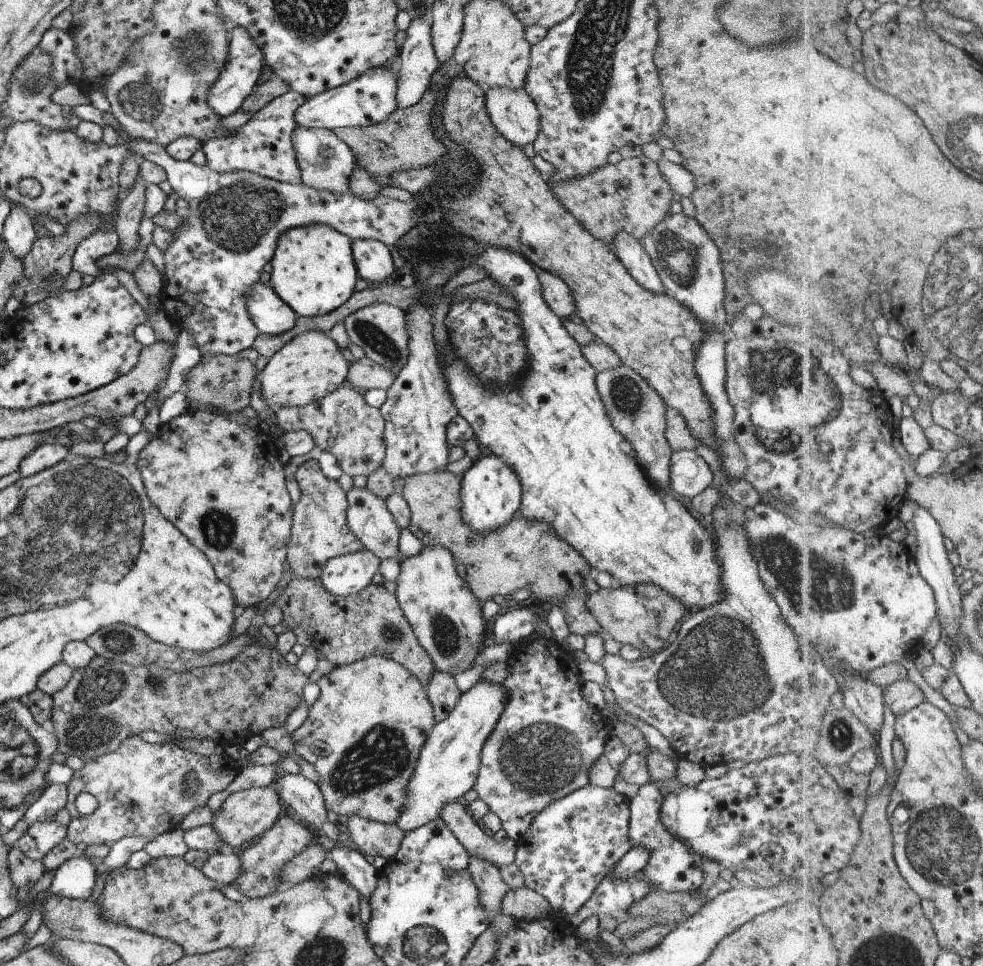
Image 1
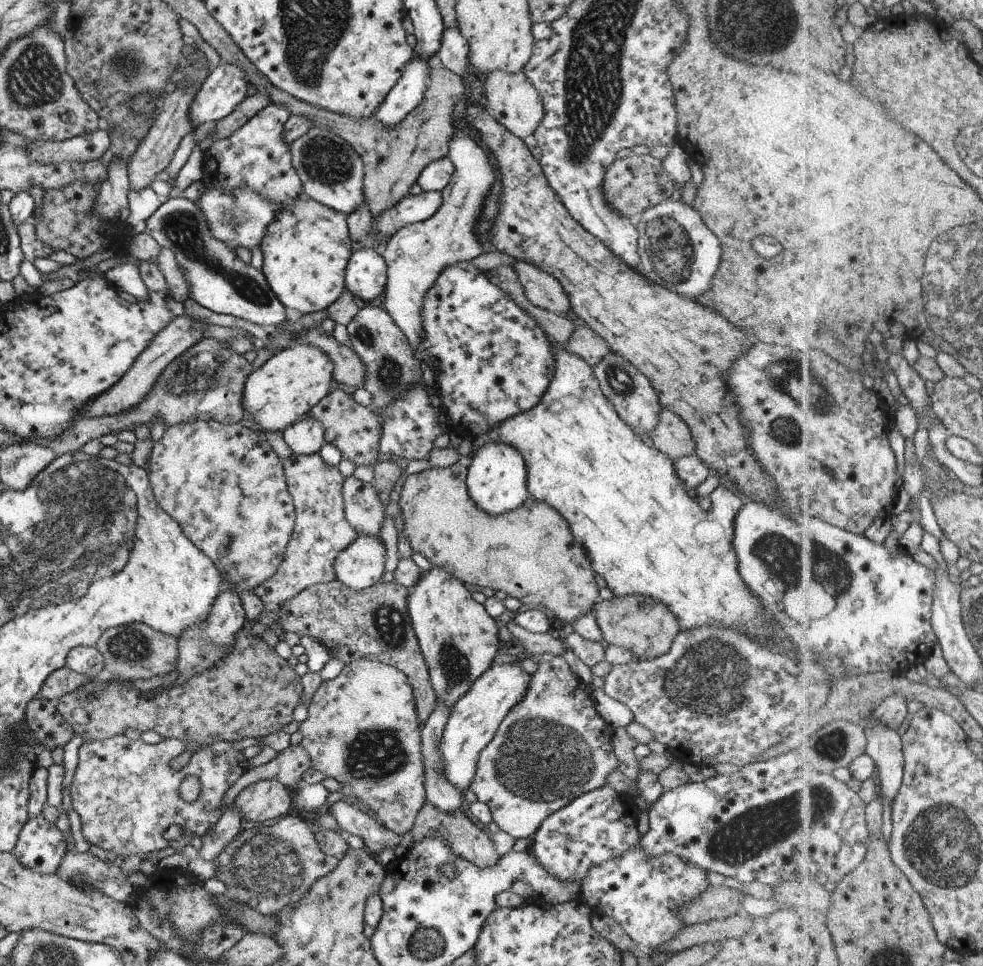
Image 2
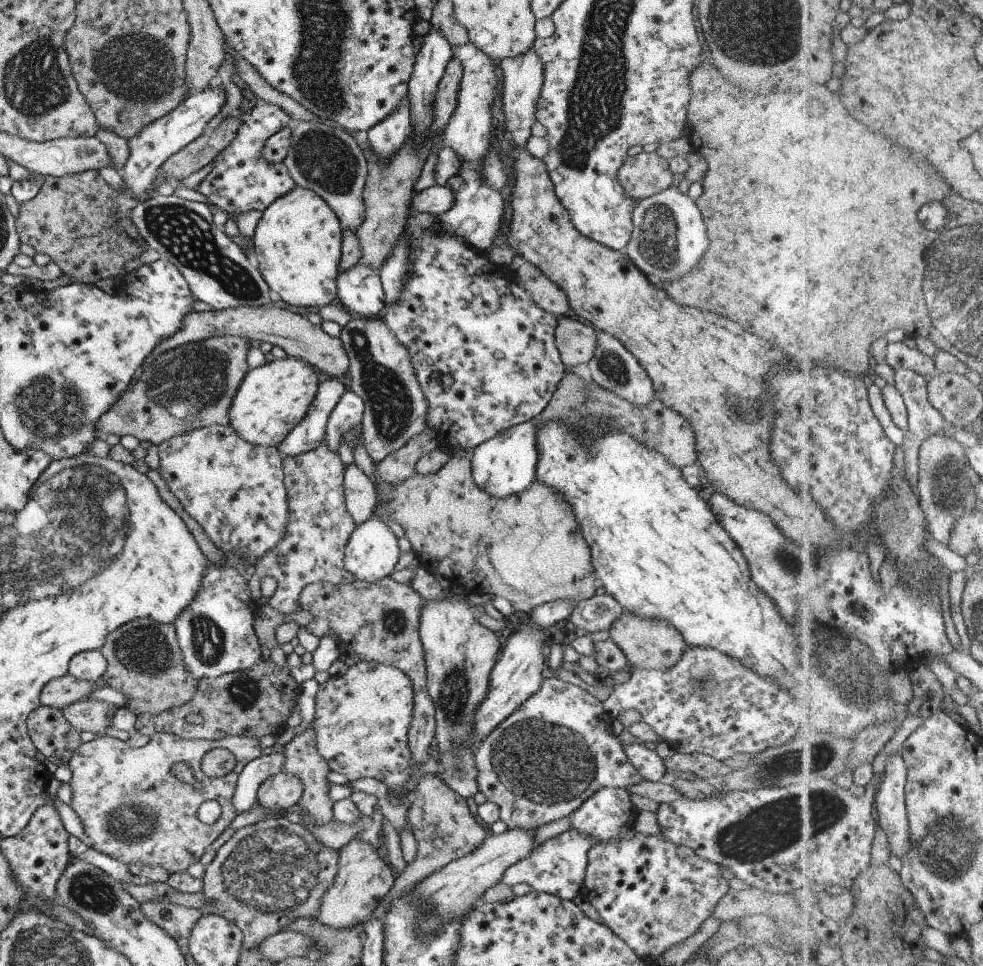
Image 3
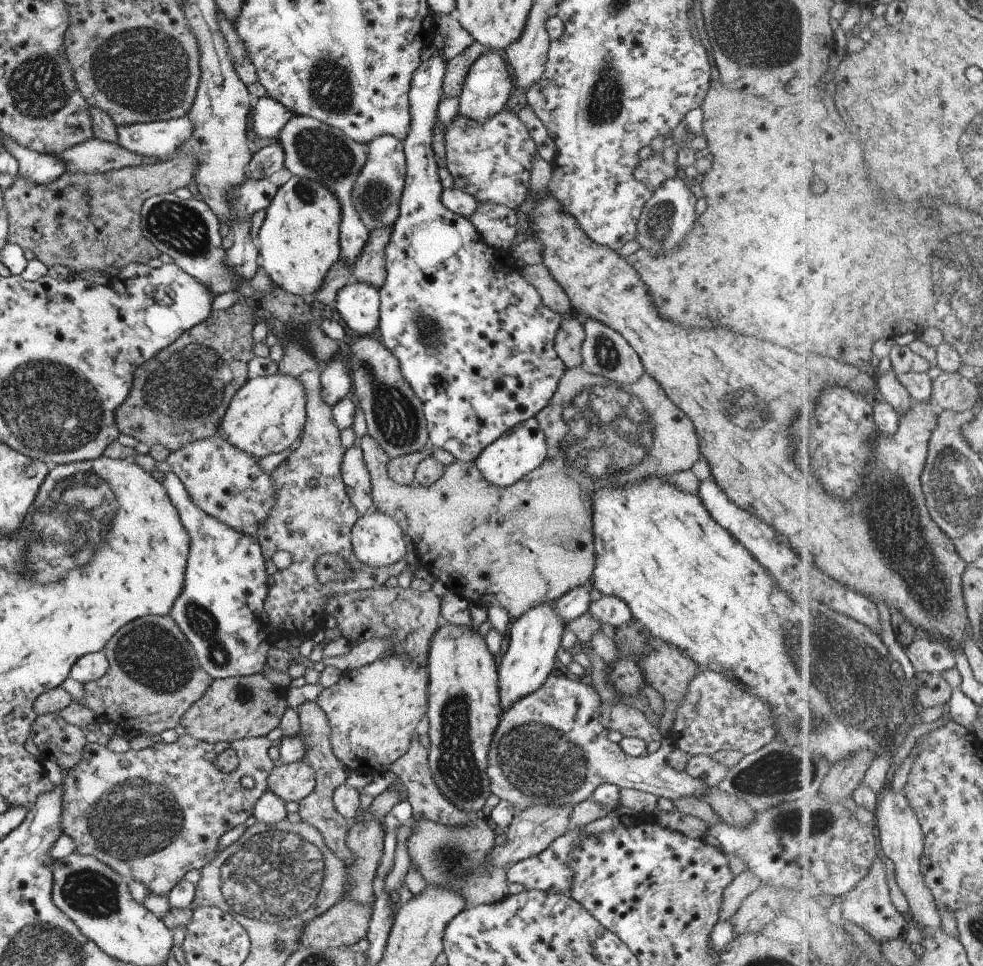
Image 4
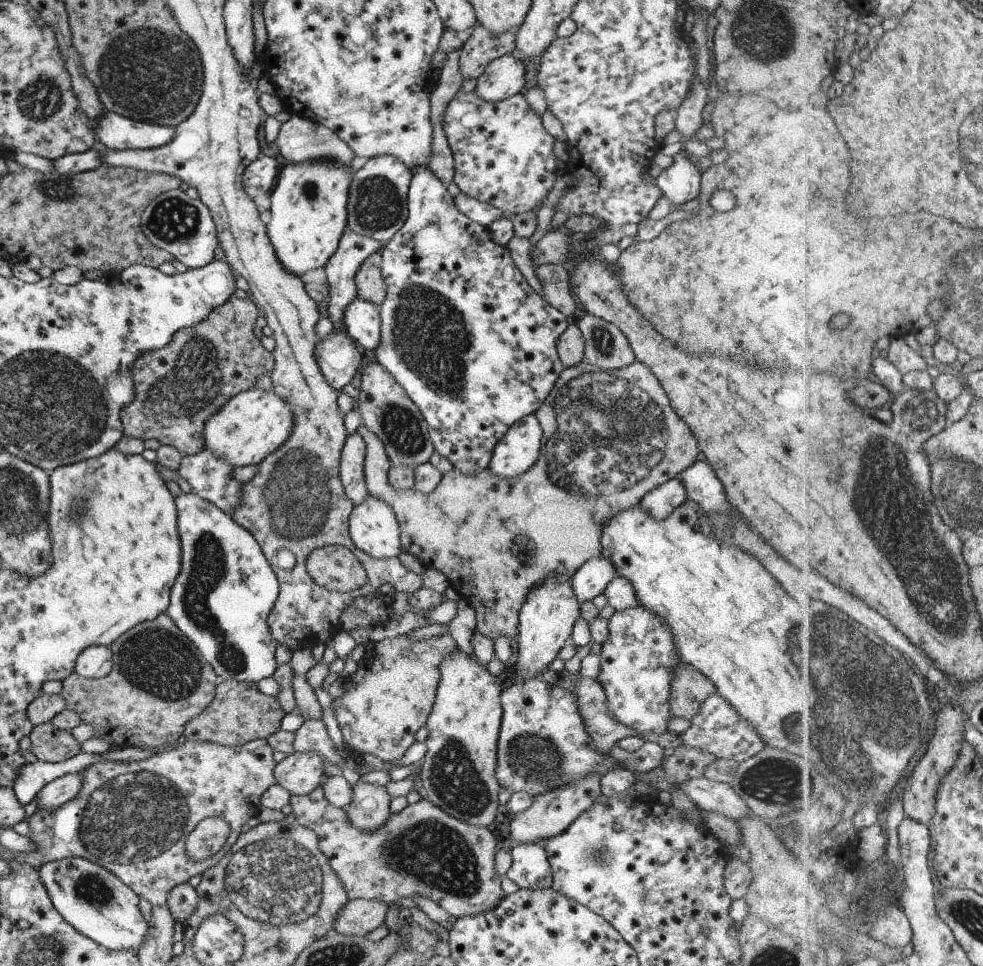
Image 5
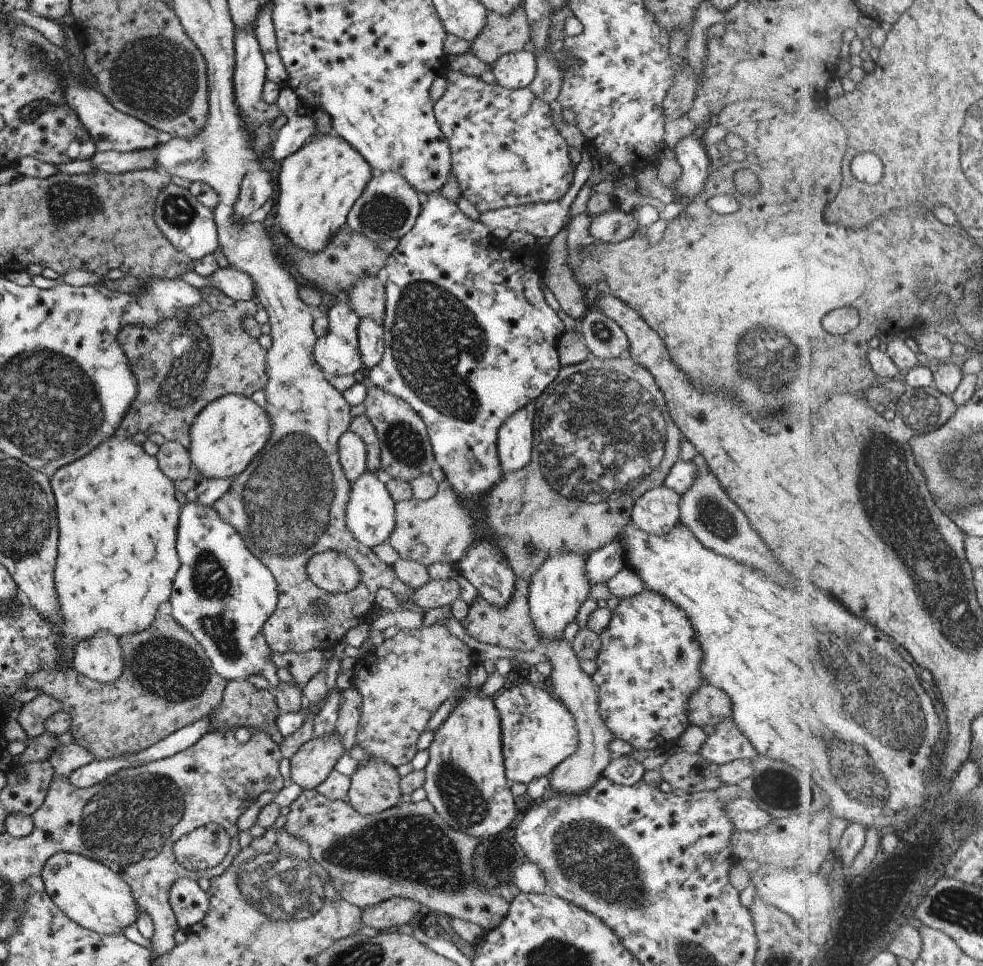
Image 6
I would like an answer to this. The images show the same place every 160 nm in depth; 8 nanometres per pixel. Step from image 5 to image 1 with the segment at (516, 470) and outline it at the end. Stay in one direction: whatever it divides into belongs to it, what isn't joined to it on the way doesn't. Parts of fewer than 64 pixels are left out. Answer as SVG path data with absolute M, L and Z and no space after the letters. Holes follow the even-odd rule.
M483 452L464 472L458 493L462 519L478 533L486 533L507 524L520 507L521 487L518 476L503 460L489 452Z

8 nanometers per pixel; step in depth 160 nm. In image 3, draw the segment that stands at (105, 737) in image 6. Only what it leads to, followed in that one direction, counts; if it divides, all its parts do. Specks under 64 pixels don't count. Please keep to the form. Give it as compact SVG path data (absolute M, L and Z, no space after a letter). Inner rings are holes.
M149 617L132 620L109 631L99 652L107 661L107 672L103 674L103 679L101 679L103 680L103 686L120 690L123 696L127 696L129 702L126 707L136 718L142 714L156 715L168 711L170 708L181 706L193 698L198 680L188 676L188 672L184 667L182 652L176 639L173 623L161 624Z

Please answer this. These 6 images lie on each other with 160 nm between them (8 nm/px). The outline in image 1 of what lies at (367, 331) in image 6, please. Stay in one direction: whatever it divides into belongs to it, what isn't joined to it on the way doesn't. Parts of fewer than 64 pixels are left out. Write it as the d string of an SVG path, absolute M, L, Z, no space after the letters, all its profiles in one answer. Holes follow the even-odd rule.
M355 239L351 241L350 249L357 278L370 285L381 284L393 272L390 248L382 242Z

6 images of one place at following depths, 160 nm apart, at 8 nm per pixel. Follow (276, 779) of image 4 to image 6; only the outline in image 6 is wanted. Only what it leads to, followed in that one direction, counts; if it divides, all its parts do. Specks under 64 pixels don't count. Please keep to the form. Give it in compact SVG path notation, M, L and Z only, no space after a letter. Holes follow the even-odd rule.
M335 730L331 735L309 739L289 760L291 781L302 790L313 790L325 780L343 754L344 746Z

